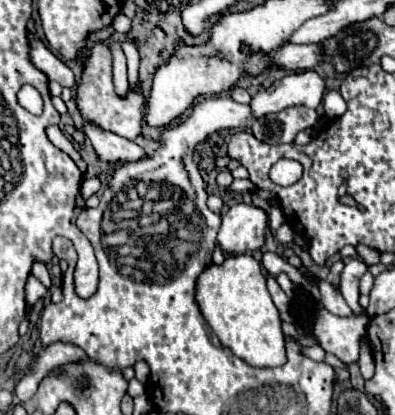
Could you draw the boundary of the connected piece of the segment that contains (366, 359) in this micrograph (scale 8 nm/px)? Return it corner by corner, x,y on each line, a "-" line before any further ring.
366,337
360,339
360,361
358,361
358,365
360,365
360,371
362,371
364,379
370,379
370,375
374,375
374,361
372,361

